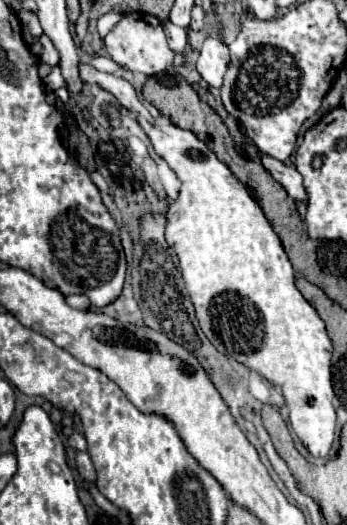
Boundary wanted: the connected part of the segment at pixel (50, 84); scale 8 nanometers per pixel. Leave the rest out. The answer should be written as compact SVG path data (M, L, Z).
M52 69L52 73L42 81L46 91L56 91L60 87L64 87L64 81L62 81L62 75L60 75L60 69Z

